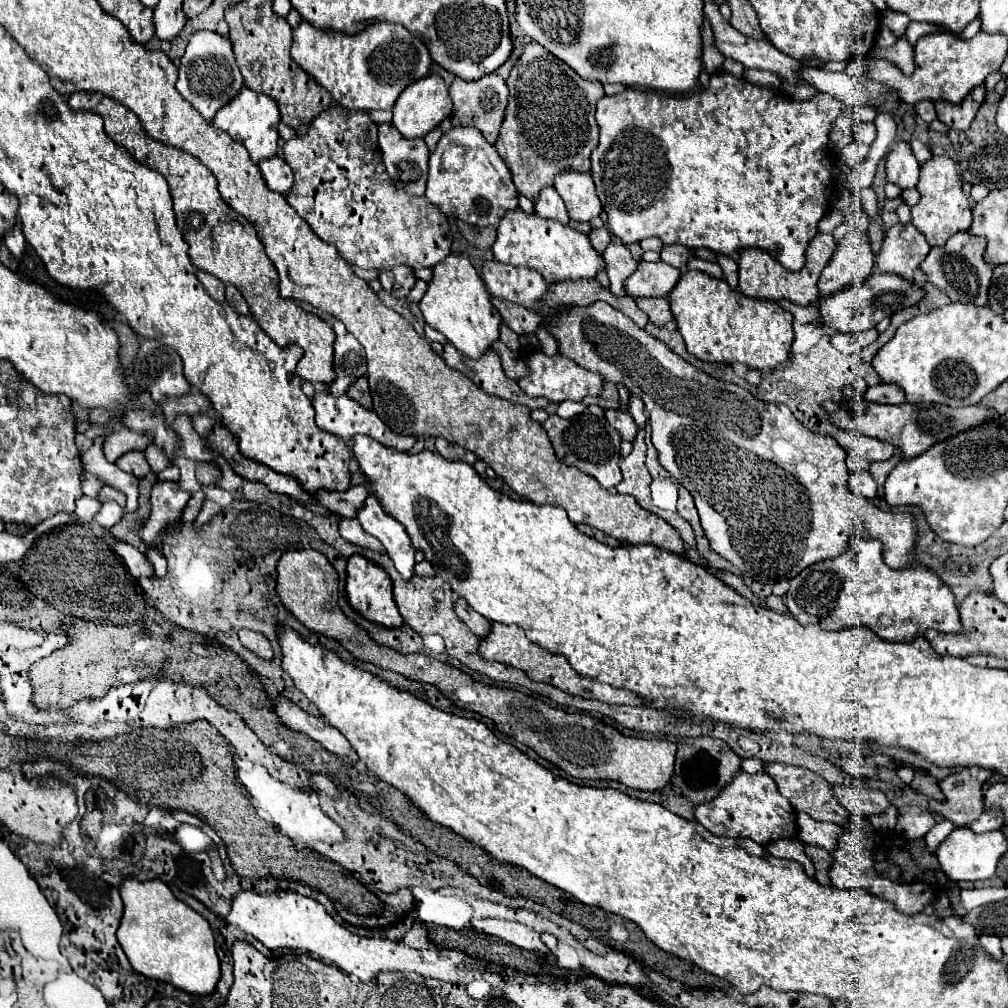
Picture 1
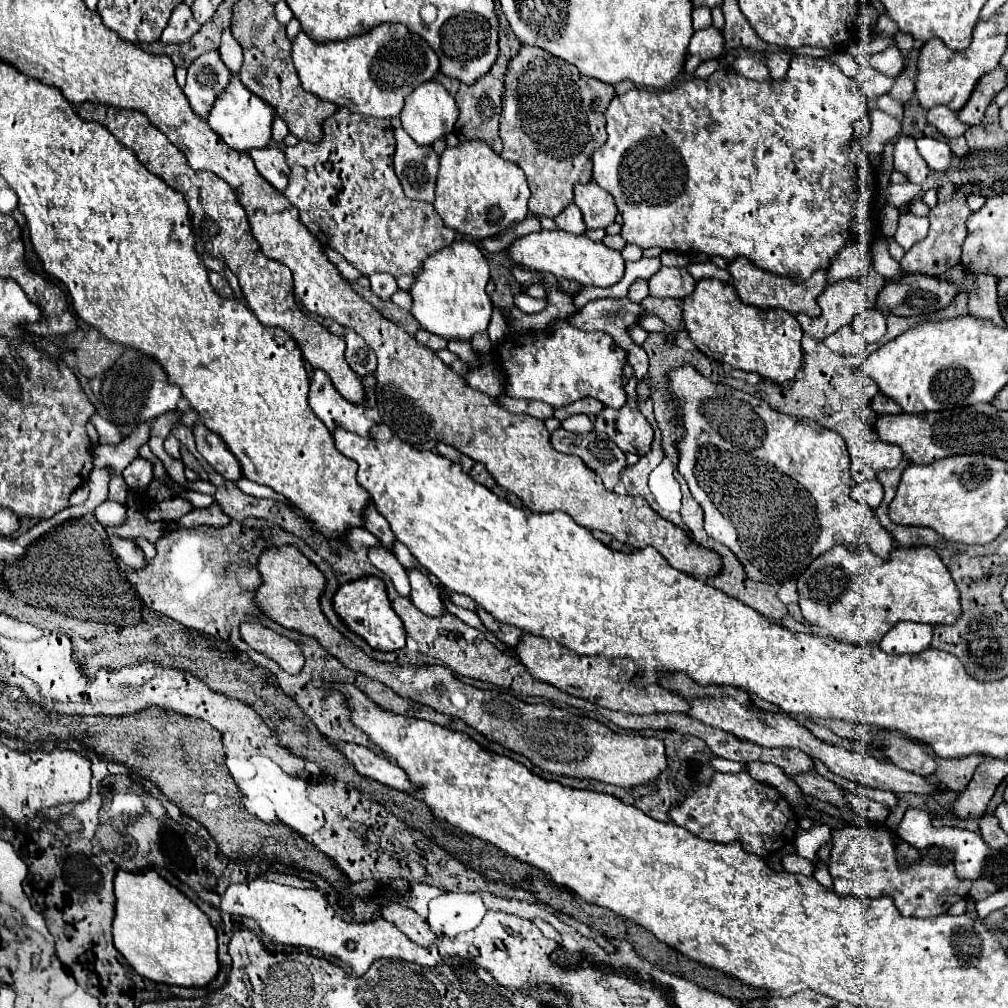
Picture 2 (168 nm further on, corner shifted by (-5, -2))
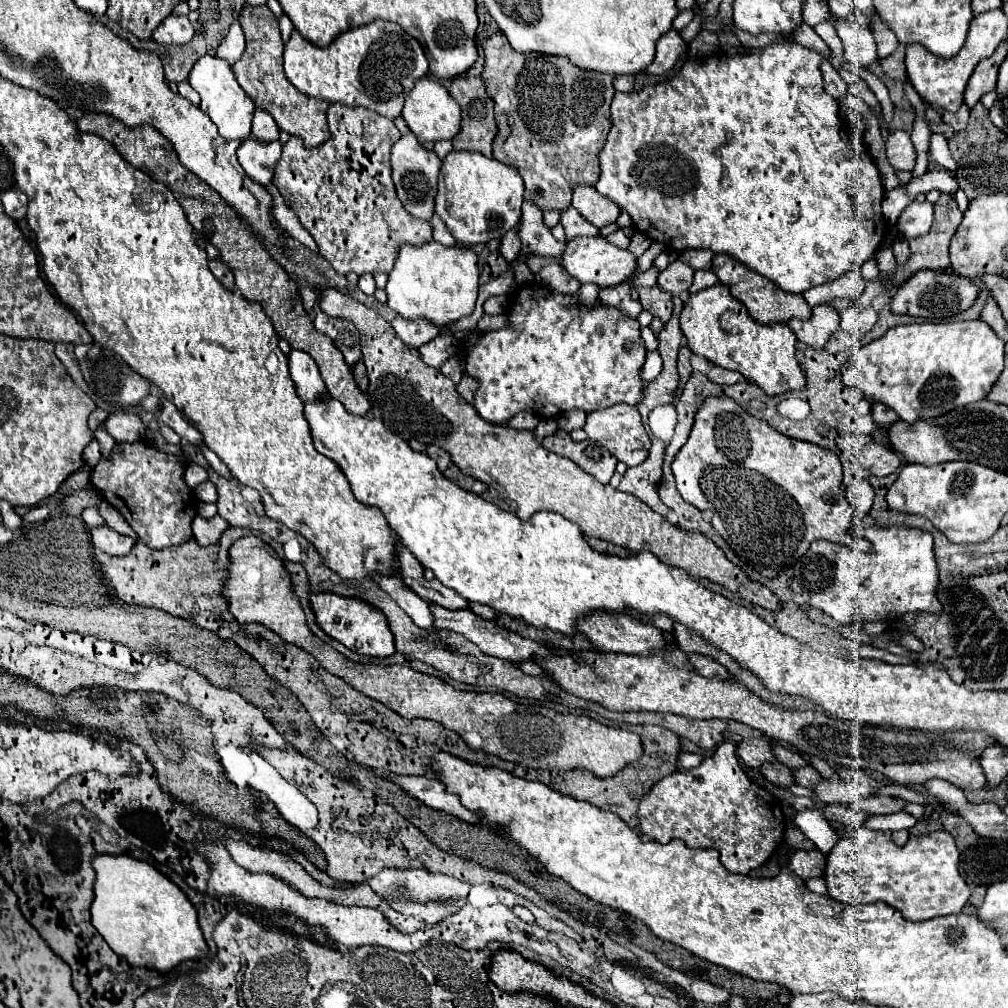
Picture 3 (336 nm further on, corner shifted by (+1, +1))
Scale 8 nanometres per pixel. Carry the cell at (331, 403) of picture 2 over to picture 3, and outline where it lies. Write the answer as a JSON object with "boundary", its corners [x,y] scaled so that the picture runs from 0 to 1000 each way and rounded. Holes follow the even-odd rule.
{"boundary":[[[291,346],[287,352],[287,372],[295,384],[295,392],[303,398],[314,398],[318,390],[324,390],[322,380],[314,368],[314,362],[303,348]]]}

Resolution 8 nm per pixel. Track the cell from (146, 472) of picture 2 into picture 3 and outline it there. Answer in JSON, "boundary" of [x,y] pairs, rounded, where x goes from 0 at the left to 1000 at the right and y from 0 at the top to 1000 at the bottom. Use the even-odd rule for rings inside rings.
{"boundary":[[[116,439],[110,453],[100,453],[90,467],[90,481],[124,513],[138,537],[150,545],[164,545],[191,535],[189,519],[195,511],[197,495],[184,481],[182,469],[188,451],[168,451],[156,443],[140,439]]]}

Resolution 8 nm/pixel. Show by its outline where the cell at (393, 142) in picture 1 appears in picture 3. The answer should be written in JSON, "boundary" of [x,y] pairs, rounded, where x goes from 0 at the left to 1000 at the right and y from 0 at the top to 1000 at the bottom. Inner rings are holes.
{"boundary":[[[410,132],[400,134],[388,148],[388,176],[394,188],[394,195],[400,205],[414,217],[426,219],[432,211],[432,193],[434,193],[434,174],[438,168],[438,158],[432,150],[424,150],[416,144]]]}

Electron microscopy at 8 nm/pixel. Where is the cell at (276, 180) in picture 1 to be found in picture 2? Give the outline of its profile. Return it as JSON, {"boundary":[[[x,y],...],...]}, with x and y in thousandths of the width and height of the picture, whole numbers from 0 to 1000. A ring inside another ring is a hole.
{"boundary":[[[259,147],[259,149],[249,149],[247,155],[251,157],[257,173],[277,190],[283,188],[287,181],[287,165],[283,163],[281,149],[277,147]]]}

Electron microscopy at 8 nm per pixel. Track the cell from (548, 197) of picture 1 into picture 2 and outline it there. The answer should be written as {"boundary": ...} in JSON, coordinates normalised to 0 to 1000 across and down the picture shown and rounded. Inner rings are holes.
{"boundary":[[[570,202],[561,204],[561,206],[557,208],[557,212],[555,212],[553,216],[549,216],[549,218],[551,218],[553,226],[563,228],[563,230],[566,230],[566,232],[578,232],[578,230],[580,230],[580,220],[578,220],[578,216],[576,216],[576,208],[574,208]]]}

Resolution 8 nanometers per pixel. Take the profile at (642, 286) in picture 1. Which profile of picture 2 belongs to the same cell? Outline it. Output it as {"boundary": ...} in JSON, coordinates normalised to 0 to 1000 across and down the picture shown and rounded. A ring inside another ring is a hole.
{"boundary":[[[656,264],[652,272],[644,276],[644,292],[652,296],[682,296],[689,286],[688,274],[680,266]]]}

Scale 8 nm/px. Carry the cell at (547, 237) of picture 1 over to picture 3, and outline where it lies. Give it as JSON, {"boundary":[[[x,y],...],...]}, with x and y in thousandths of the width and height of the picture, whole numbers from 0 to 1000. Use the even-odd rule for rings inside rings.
{"boundary":[[[572,235],[563,241],[563,247],[557,257],[559,265],[564,269],[566,275],[574,277],[576,281],[592,281],[594,285],[608,285],[622,277],[626,277],[632,269],[632,255],[622,247],[614,247],[598,235]]]}

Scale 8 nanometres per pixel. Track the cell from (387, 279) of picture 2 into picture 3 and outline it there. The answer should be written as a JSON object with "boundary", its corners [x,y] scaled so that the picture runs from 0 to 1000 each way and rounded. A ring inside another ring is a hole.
{"boundary":[[[360,271],[360,273],[356,275],[354,285],[356,285],[362,293],[370,293],[370,291],[372,291],[372,279],[370,279],[370,273],[368,273],[368,271]]]}

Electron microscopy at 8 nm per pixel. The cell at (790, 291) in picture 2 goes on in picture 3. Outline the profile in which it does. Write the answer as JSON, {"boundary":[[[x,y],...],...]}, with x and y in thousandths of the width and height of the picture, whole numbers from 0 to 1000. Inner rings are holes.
{"boundary":[[[715,251],[707,255],[707,265],[705,269],[709,269],[711,277],[715,281],[721,281],[721,285],[725,287],[725,293],[729,293],[739,305],[741,311],[755,322],[763,322],[763,320],[781,320],[783,316],[791,314],[791,316],[803,316],[805,313],[805,303],[797,297],[797,293],[791,291],[779,291],[777,287],[773,287],[767,279],[763,279],[761,275],[753,273],[751,269],[743,267],[741,263],[737,263],[735,259]]]}

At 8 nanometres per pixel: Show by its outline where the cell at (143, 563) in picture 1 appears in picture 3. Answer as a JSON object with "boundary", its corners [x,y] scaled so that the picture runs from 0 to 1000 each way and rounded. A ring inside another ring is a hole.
{"boundary":[[[106,521],[90,525],[88,531],[90,531],[90,539],[94,543],[98,543],[106,551],[128,551],[128,547],[130,547],[130,543],[134,539],[130,533],[116,529]]]}

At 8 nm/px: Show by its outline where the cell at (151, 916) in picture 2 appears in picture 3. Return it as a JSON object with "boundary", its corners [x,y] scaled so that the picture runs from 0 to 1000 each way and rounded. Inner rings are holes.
{"boundary":[[[94,848],[90,918],[108,939],[130,959],[168,963],[186,951],[201,951],[205,938],[195,916],[195,904],[186,888],[152,858],[130,848]]]}

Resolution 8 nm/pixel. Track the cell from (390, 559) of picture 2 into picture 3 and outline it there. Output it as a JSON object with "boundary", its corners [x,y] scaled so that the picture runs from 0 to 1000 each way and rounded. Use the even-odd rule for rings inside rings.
{"boundary":[[[372,572],[372,578],[384,586],[388,590],[388,594],[410,614],[410,618],[422,626],[432,626],[430,620],[430,610],[426,606],[426,600],[410,586],[406,586],[406,582],[402,582],[402,578],[394,572]]]}

